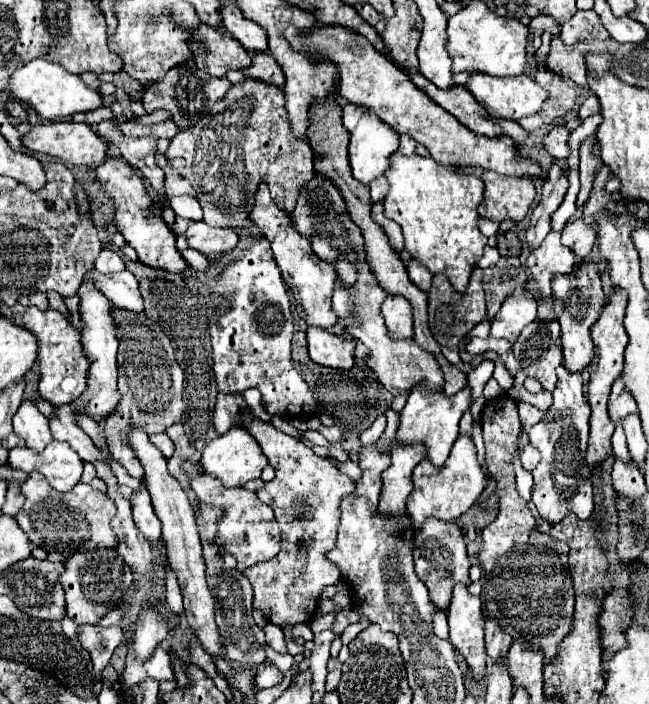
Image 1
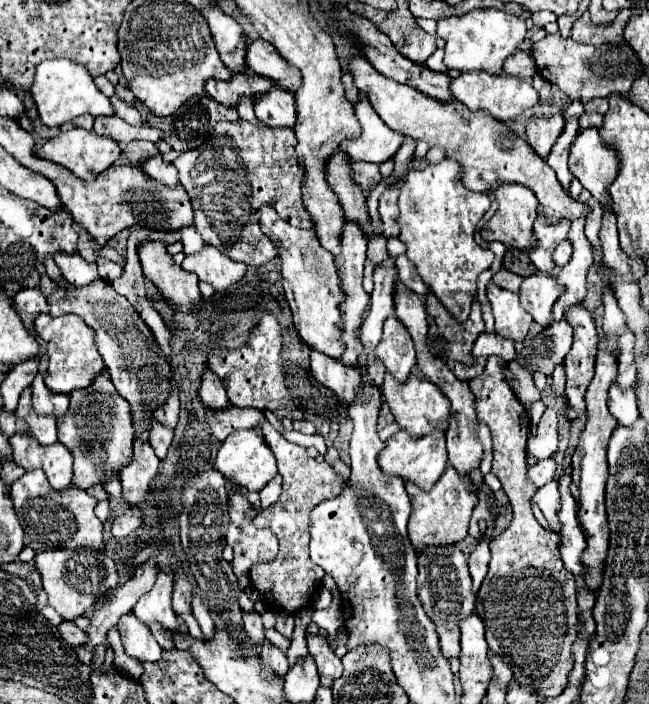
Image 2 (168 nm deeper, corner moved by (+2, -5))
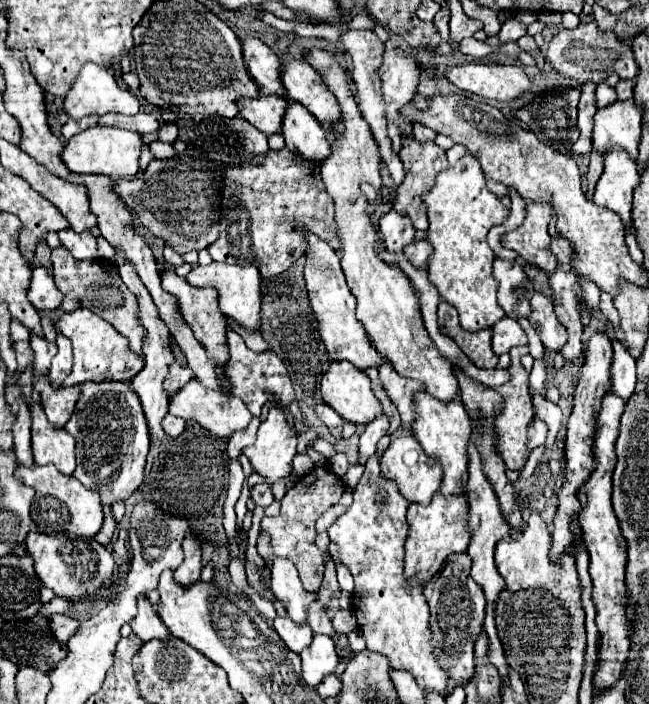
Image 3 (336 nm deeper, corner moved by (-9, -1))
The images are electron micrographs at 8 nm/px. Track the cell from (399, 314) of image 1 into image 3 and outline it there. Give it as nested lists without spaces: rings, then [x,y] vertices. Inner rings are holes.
[[[390,361],[382,363],[378,371],[380,371],[380,381],[382,381],[382,385],[384,385],[386,391],[388,391],[388,397],[394,401],[394,405],[396,405],[398,411],[400,411],[402,425],[410,429],[410,427],[412,427],[412,419],[414,419],[412,395],[414,395],[416,391],[422,391],[424,385],[422,385],[420,381],[416,381],[416,379],[400,377]]]

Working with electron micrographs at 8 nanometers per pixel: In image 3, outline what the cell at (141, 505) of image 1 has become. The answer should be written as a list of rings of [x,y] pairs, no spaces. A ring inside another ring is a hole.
[[[116,253],[116,261],[118,265],[118,273],[124,281],[124,285],[128,289],[132,289],[132,293],[136,295],[138,299],[138,315],[140,315],[140,323],[144,323],[144,329],[148,331],[148,343],[144,343],[144,369],[132,379],[132,387],[134,391],[138,393],[140,401],[142,401],[142,409],[144,409],[144,415],[146,415],[146,423],[148,423],[148,431],[150,435],[160,443],[166,433],[162,429],[162,419],[164,415],[168,413],[168,395],[162,387],[162,381],[166,379],[166,373],[168,373],[168,365],[174,361],[170,349],[168,349],[168,339],[170,339],[170,331],[168,327],[164,327],[164,321],[158,317],[158,311],[156,311],[156,305],[152,303],[152,297],[148,293],[148,289],[144,287],[144,283],[140,281],[140,277],[136,275],[136,271],[132,271],[132,267],[128,267],[128,263],[124,263],[124,259],[120,259],[120,253]]]

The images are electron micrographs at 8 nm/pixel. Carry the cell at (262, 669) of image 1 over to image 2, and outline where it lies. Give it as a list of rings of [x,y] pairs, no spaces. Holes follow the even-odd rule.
[[[265,641],[265,643],[263,643],[261,659],[263,659],[263,663],[269,663],[269,667],[271,667],[277,675],[285,675],[285,673],[289,671],[287,651],[277,649],[277,647],[275,647],[275,645],[271,645],[269,641]]]

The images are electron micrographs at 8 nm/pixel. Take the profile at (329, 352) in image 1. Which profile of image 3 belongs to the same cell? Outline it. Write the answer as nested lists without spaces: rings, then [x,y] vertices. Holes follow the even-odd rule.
[[[330,361],[328,371],[322,375],[322,397],[336,413],[340,413],[346,421],[352,421],[352,423],[366,425],[382,411],[382,403],[376,399],[370,387],[368,373],[362,369],[356,369],[348,361]]]

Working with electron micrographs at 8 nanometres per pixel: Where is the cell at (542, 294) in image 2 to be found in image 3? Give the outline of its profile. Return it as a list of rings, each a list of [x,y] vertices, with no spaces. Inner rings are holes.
[[[534,293],[530,305],[532,305],[532,315],[528,317],[530,325],[536,329],[546,349],[558,351],[566,343],[566,327],[560,323],[556,315],[556,303],[542,293]]]

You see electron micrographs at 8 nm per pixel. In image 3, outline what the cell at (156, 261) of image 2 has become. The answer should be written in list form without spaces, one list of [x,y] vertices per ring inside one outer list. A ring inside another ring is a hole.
[[[172,269],[162,271],[162,287],[164,287],[164,291],[170,291],[172,295],[176,295],[176,299],[180,303],[180,311],[182,311],[186,323],[190,325],[190,329],[194,331],[196,339],[200,339],[204,343],[208,355],[212,355],[212,359],[216,359],[218,367],[222,367],[224,359],[228,359],[228,347],[226,347],[226,321],[220,311],[220,305],[218,305],[218,291],[208,289],[208,287],[194,287],[184,277],[178,277]]]

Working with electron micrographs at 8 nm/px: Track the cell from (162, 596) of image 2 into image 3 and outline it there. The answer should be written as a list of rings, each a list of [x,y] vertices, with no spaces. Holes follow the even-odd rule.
[[[190,533],[184,541],[182,541],[182,549],[184,549],[184,561],[182,565],[174,571],[174,581],[182,587],[190,587],[192,583],[196,583],[200,579],[200,537],[196,533]]]

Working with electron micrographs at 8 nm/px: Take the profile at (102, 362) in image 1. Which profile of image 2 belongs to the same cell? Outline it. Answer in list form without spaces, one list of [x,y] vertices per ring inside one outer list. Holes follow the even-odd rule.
[[[107,371],[97,375],[93,385],[69,393],[69,411],[59,423],[59,441],[69,447],[73,455],[73,485],[89,489],[97,483],[107,483],[109,477],[119,475],[121,467],[133,459],[133,423],[129,403],[115,391]]]

